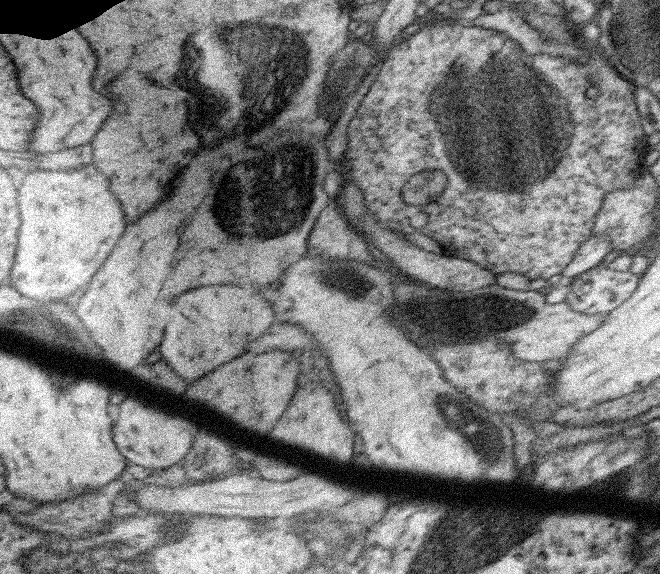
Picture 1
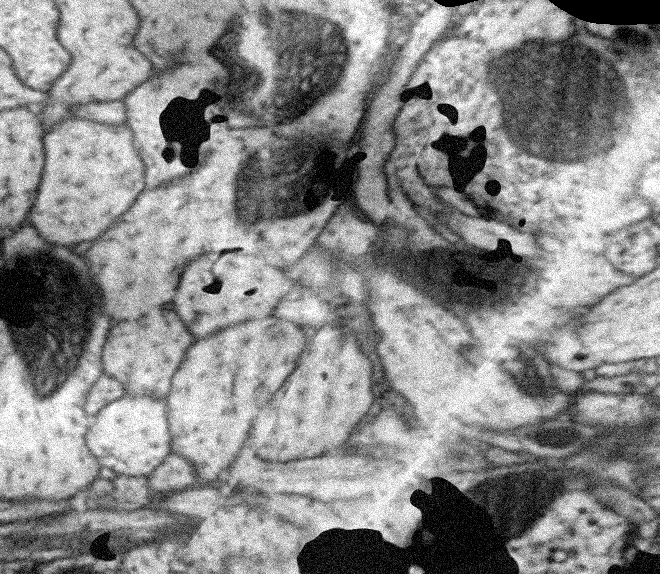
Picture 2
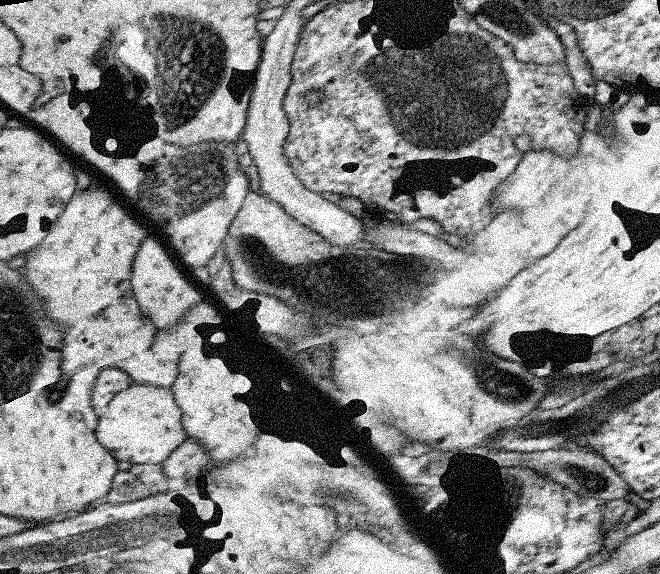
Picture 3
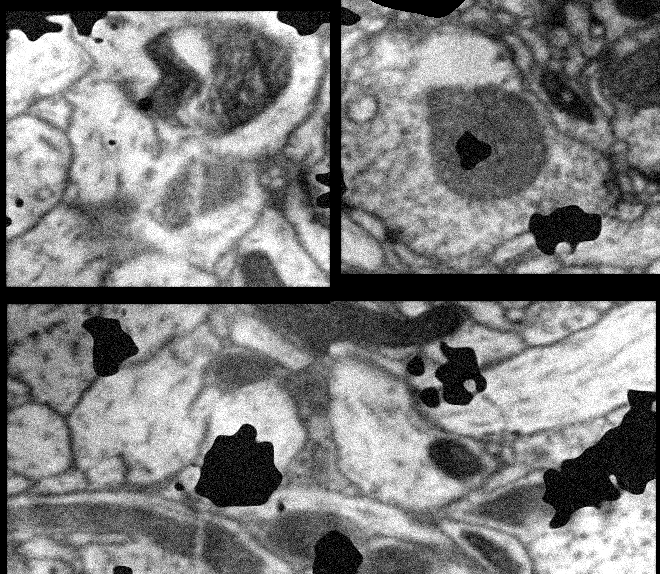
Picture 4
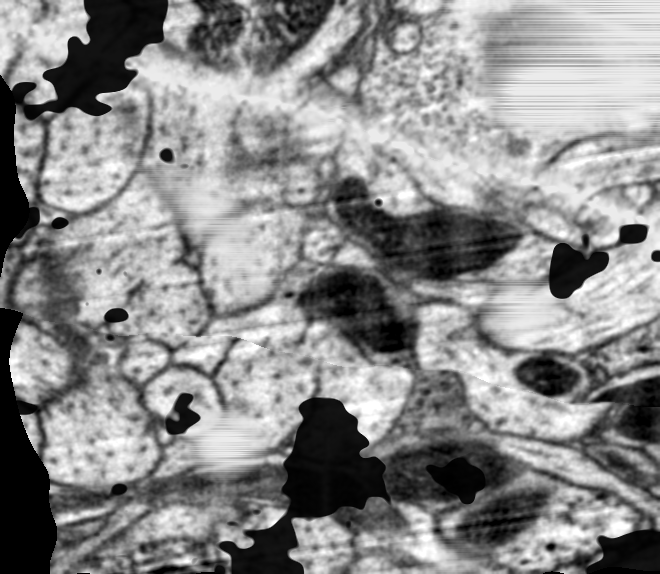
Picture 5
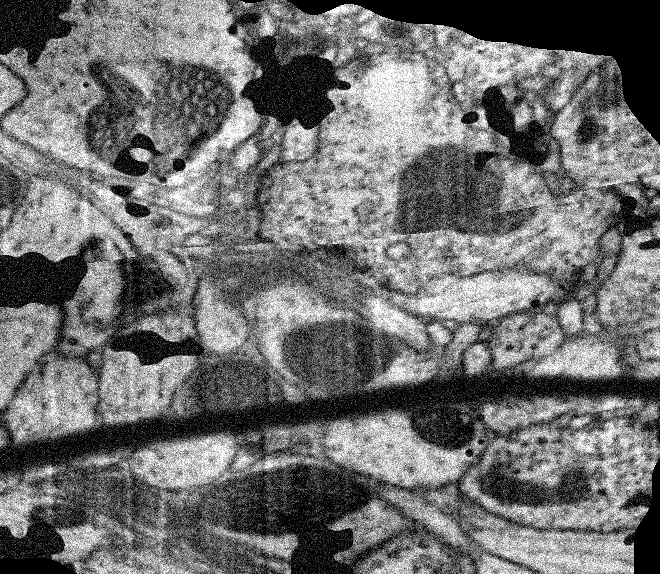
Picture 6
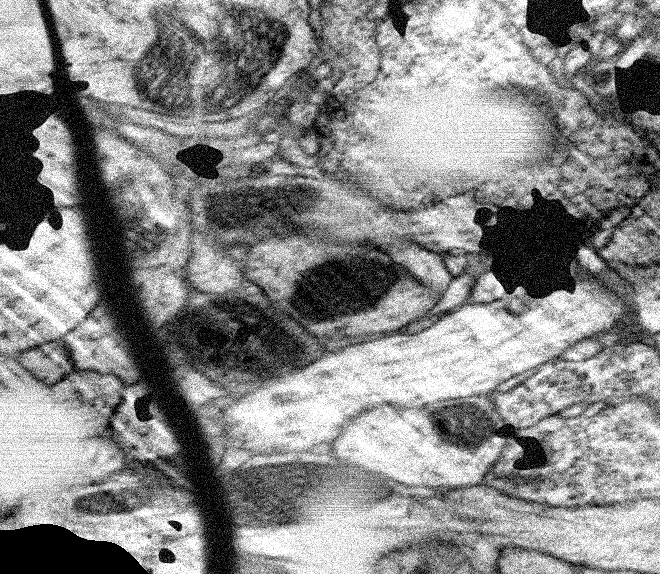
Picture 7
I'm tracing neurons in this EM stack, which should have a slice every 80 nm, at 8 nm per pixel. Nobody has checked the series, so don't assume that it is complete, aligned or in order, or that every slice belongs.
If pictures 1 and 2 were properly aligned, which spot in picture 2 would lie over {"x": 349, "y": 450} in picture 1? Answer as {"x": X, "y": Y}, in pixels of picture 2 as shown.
{"x": 372, "y": 376}

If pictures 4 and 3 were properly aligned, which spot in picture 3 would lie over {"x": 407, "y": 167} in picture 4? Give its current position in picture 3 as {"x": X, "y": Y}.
{"x": 375, "y": 138}

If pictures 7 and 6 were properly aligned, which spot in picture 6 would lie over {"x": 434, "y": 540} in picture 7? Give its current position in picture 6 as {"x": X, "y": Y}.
{"x": 420, "y": 547}

